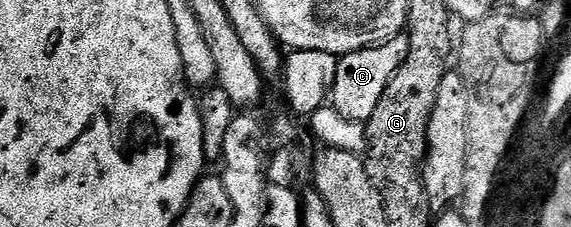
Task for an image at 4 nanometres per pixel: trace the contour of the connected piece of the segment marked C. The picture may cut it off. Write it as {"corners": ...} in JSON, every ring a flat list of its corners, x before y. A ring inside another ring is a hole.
{"corners":[[405,34,397,35,387,43,375,47,365,47,356,53,348,53,338,60,334,87,331,88,329,98,332,106,340,117,357,123,367,123,380,105,380,97,384,97,384,89,392,81,394,74,404,65,404,57,408,57,409,38]]}

